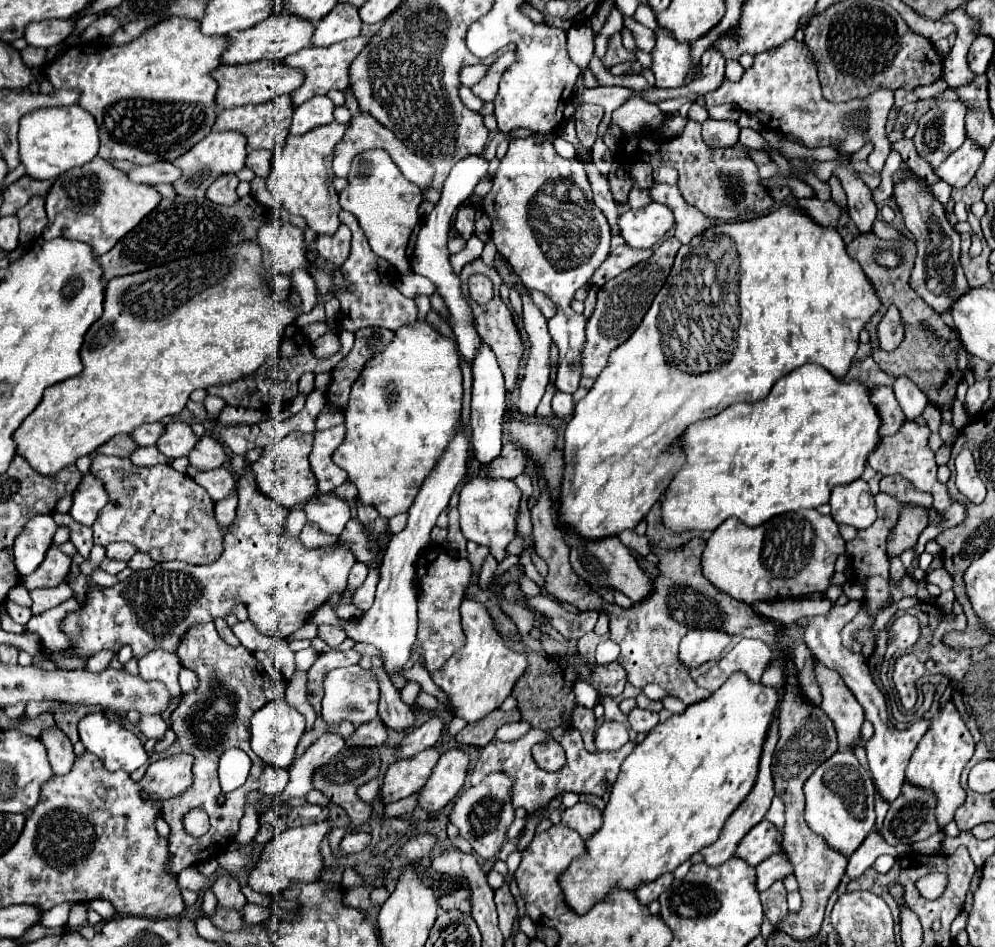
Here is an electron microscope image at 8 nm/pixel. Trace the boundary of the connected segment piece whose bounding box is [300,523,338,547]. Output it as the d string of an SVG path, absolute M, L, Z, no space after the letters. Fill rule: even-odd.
M306 523L302 533L300 533L300 539L306 547L322 547L322 545L330 545L330 543L336 543L338 539L334 539L332 535L326 535L326 533L320 533L320 529L312 523Z

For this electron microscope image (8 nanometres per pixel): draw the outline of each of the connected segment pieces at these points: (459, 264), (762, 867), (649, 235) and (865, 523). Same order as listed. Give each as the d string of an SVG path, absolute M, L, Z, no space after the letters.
M477 235L467 241L465 250L456 255L450 256L450 263L452 265L455 274L459 275L463 266L473 260L479 258L484 248L484 243L479 239Z
M776 853L768 859L764 859L758 867L756 867L756 889L762 893L766 891L776 879L784 879L786 875L790 875L790 861L786 855Z
M656 201L642 209L628 209L618 217L618 231L632 249L654 247L672 225L674 217L670 209L664 209L664 205Z
M856 479L848 485L836 485L832 489L830 507L830 515L838 525L866 529L876 521L874 497L864 479Z

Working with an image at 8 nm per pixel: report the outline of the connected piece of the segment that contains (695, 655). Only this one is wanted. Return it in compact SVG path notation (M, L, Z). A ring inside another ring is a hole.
M692 629L680 641L680 659L686 667L698 667L710 659L722 655L730 643L730 635L718 629Z

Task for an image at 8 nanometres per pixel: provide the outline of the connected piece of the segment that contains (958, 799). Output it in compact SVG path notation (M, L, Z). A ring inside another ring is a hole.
M946 703L942 713L938 715L938 719L932 719L932 725L930 725L926 737L918 743L918 749L914 751L914 755L906 767L906 781L910 785L928 789L934 793L936 821L938 821L940 829L944 829L954 819L956 809L966 799L966 791L960 785L960 773L972 755L974 755L972 735L968 731L968 727L964 725L962 717L958 715L958 711L954 709L954 705Z

